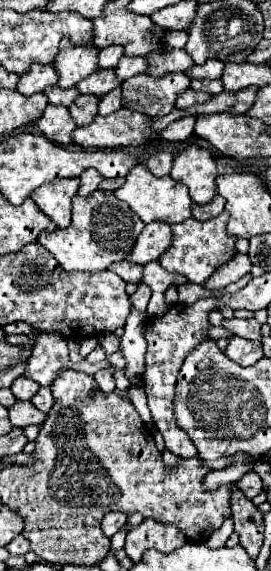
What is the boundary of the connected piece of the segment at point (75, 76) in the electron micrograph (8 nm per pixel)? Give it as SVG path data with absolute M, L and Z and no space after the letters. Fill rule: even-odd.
M62 37L58 57L54 59L60 75L58 87L74 87L78 81L98 71L98 53L100 49L96 45L74 45L68 37Z

